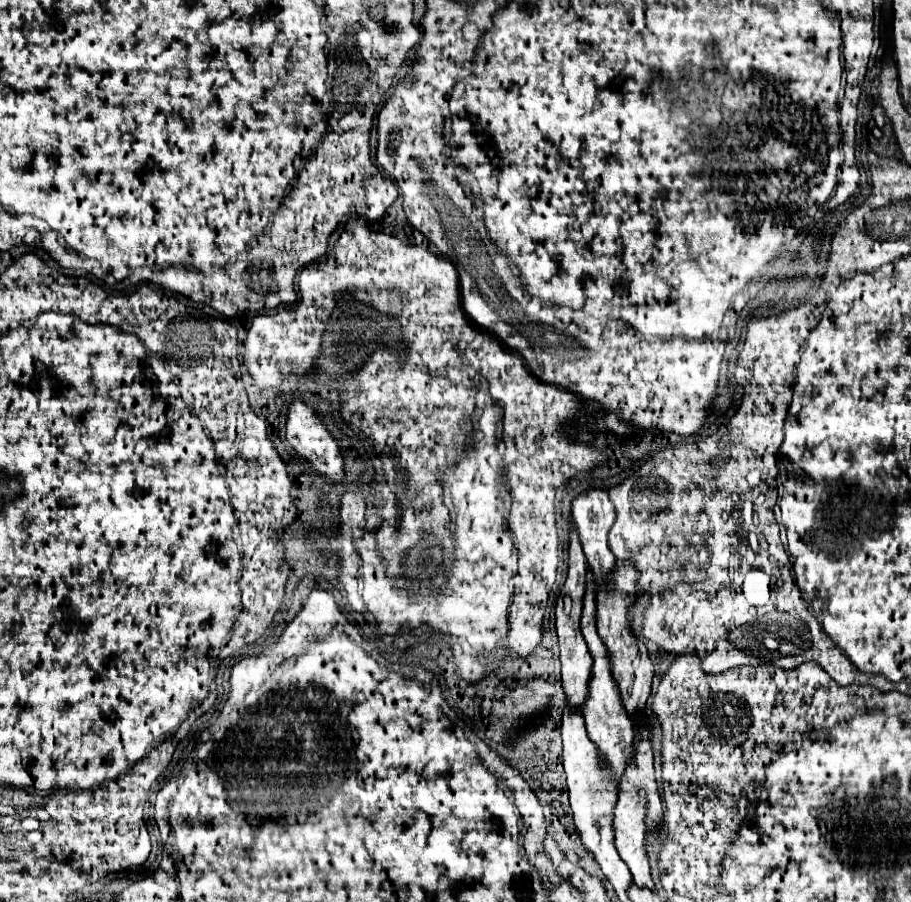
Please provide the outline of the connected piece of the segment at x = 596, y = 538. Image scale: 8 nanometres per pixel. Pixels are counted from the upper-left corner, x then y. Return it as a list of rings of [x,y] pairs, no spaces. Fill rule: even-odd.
[[[590,489],[584,495],[578,495],[572,503],[572,517],[574,517],[574,523],[578,527],[580,543],[582,543],[584,555],[588,559],[588,565],[590,565],[594,577],[596,577],[596,583],[600,585],[604,581],[604,575],[608,575],[614,567],[614,555],[612,555],[612,551],[608,547],[608,539],[606,539],[610,527],[614,525],[614,505],[610,503],[608,491]]]

